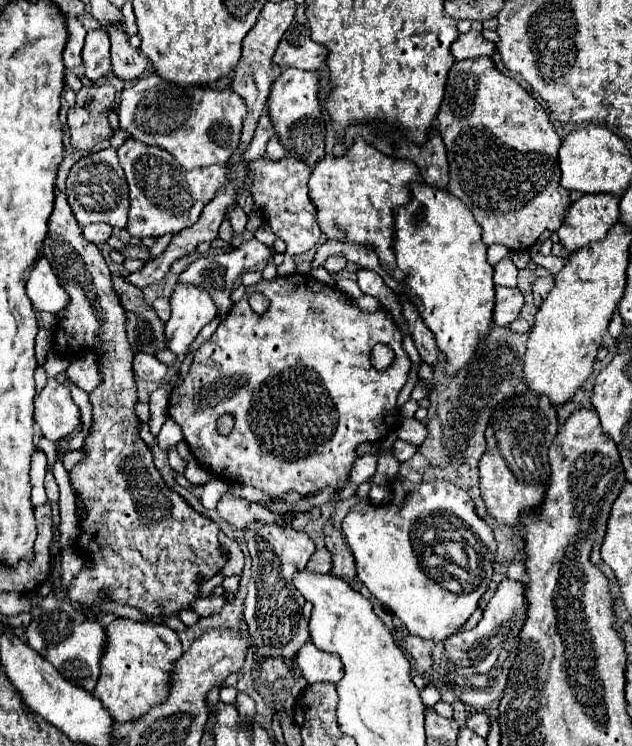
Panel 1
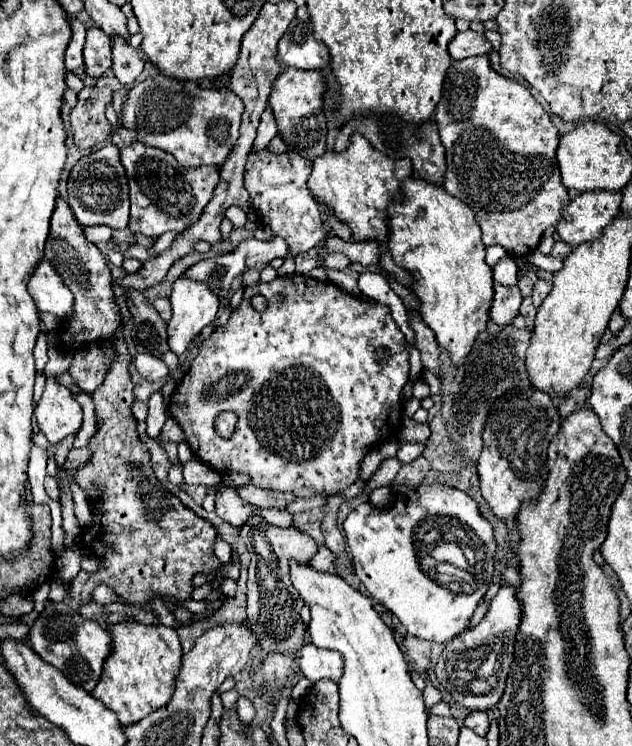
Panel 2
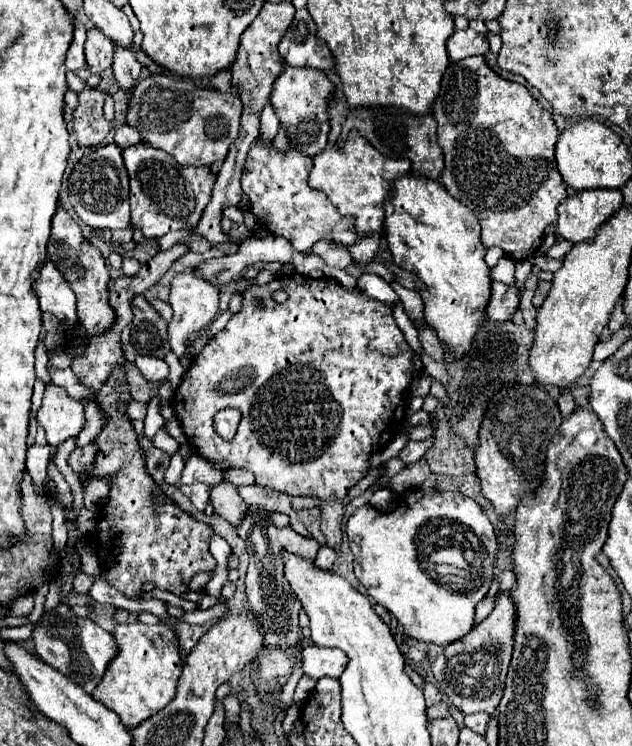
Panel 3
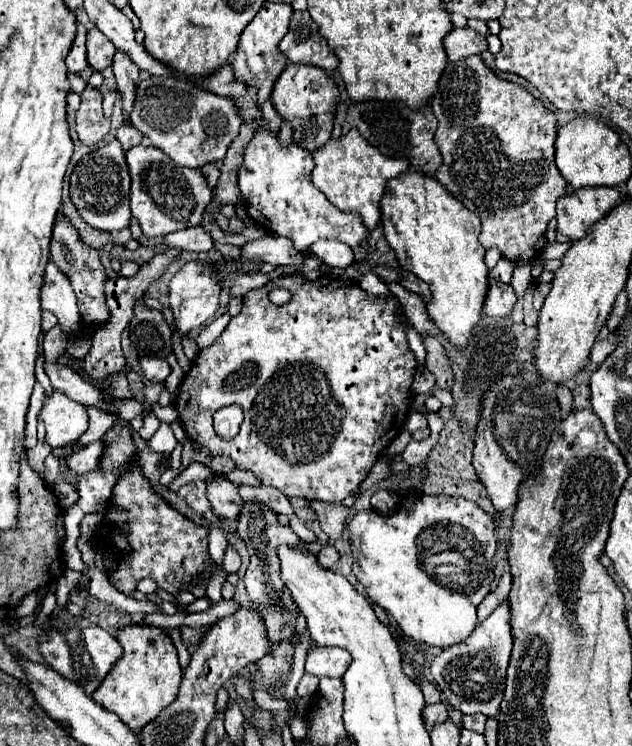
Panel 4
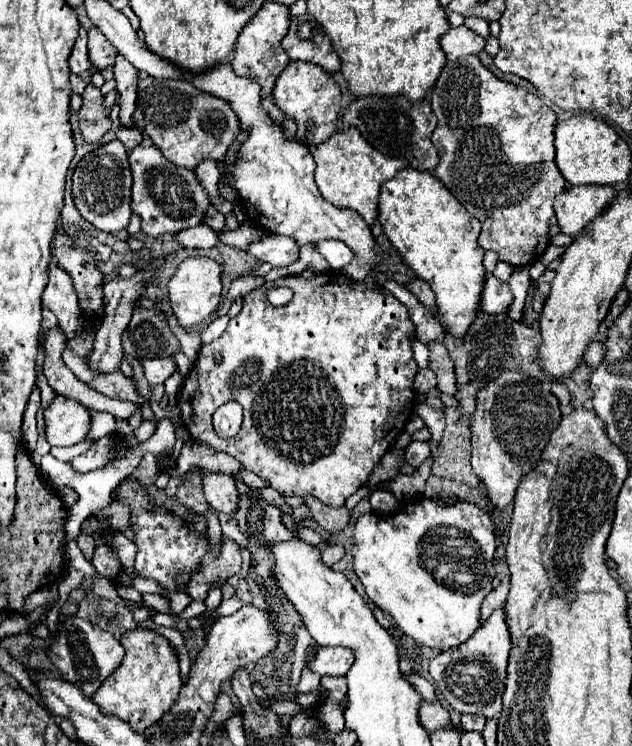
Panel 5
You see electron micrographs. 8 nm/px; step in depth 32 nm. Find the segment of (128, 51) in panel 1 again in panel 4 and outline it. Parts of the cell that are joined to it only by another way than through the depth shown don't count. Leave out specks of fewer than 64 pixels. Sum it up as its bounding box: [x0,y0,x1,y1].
[112,50,140,118]

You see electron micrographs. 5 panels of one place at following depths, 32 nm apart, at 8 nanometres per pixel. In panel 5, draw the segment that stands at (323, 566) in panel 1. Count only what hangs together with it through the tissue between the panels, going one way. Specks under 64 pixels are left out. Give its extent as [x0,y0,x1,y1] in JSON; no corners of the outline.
[322,546,344,566]

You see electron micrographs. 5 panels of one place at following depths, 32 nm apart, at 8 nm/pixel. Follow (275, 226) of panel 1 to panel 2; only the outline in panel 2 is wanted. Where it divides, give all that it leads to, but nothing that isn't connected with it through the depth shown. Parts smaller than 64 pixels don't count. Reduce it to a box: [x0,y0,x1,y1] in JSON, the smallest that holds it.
[246,148,328,276]

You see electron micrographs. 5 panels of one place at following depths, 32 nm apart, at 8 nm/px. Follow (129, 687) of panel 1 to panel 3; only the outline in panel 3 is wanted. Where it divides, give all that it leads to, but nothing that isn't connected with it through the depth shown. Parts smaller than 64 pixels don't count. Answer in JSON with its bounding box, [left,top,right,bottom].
[92,624,182,728]

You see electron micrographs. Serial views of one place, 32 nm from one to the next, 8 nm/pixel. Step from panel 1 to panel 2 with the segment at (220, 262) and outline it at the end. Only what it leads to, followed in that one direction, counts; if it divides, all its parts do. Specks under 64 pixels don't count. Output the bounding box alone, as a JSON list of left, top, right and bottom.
[184,238,288,310]

